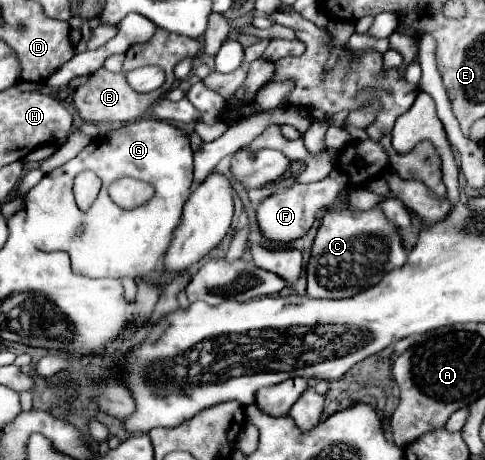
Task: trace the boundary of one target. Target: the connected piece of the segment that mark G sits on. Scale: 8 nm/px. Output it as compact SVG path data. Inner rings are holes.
M140 120L110 132L102 140L92 140L76 158L52 170L30 188L24 198L28 232L38 250L68 252L74 272L84 272L90 278L140 278L160 264L182 216L190 186L192 148L188 138L174 124ZM84 170L92 170L102 180L102 190L86 212L78 208L72 192L74 178ZM124 176L152 184L156 190L154 198L132 210L116 206L108 196L108 186Z

